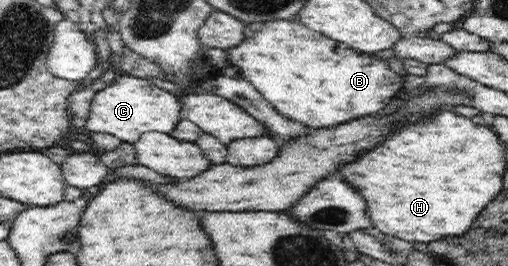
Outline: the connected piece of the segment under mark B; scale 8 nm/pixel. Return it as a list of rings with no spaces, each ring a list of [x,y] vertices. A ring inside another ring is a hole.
[[[270,20],[260,24],[260,30],[252,24],[250,30],[244,30],[244,42],[227,49],[232,66],[240,68],[242,76],[252,82],[280,114],[314,128],[374,116],[394,100],[404,82],[402,75],[390,69],[386,59],[360,53],[294,20]]]

